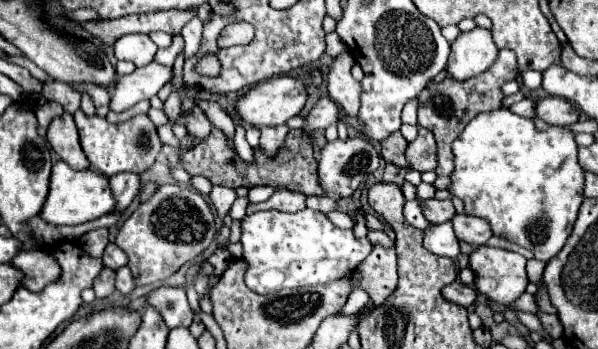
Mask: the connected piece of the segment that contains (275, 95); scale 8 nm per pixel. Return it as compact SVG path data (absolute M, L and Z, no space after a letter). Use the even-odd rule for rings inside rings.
M274 76L270 80L256 84L246 94L238 96L234 108L236 108L242 122L262 128L262 126L286 124L292 116L302 112L304 104L306 104L306 84L302 80L292 78L292 76Z

